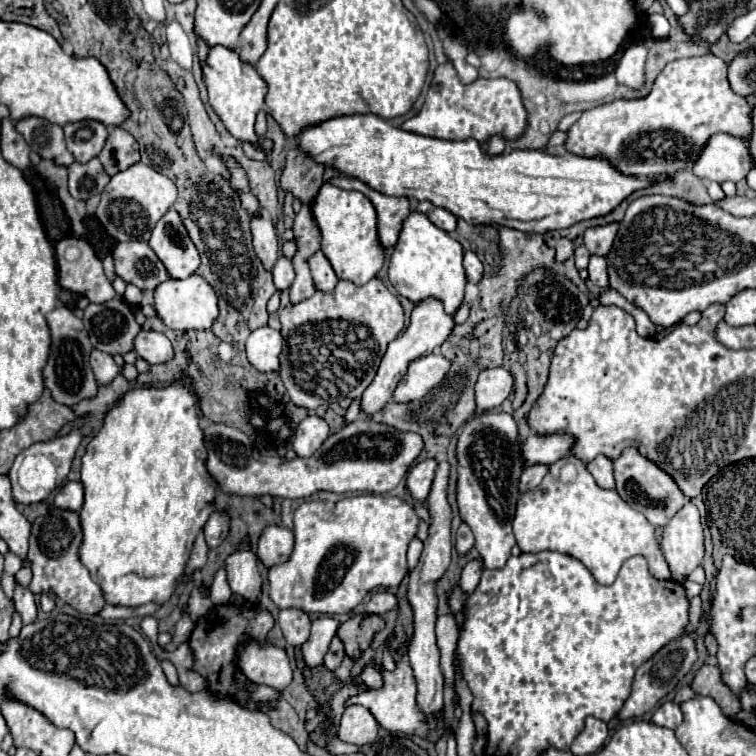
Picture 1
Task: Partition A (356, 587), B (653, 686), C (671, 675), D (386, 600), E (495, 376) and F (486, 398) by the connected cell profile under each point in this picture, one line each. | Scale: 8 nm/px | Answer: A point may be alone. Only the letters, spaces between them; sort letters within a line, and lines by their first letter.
A
B C
D
E F

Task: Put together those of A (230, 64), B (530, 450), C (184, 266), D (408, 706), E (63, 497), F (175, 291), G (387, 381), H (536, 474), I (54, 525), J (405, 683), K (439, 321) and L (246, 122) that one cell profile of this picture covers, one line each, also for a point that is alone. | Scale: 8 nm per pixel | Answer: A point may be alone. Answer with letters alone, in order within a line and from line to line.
A L
B
C
D J
E
F
G K
H
I

